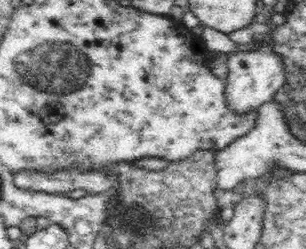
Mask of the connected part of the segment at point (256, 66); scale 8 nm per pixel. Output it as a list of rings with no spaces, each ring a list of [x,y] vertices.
[[[262,45],[259,51],[228,53],[227,102],[238,113],[259,108],[263,103],[273,100],[275,94],[287,83],[286,61],[275,49]]]

